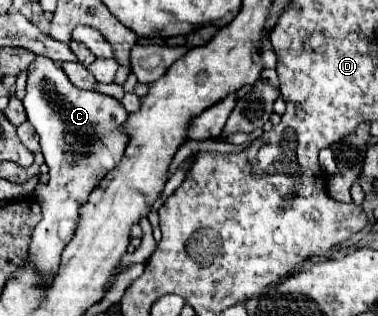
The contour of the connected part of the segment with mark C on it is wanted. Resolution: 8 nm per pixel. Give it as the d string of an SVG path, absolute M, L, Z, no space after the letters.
M35 56L29 66L25 92L27 118L41 136L43 156L49 166L49 182L37 184L31 194L43 208L43 220L33 232L29 254L35 262L35 270L41 276L49 276L57 270L59 256L75 234L79 206L87 202L91 190L123 156L127 134L119 128L127 120L127 112L117 98L75 88L67 74L47 56Z

